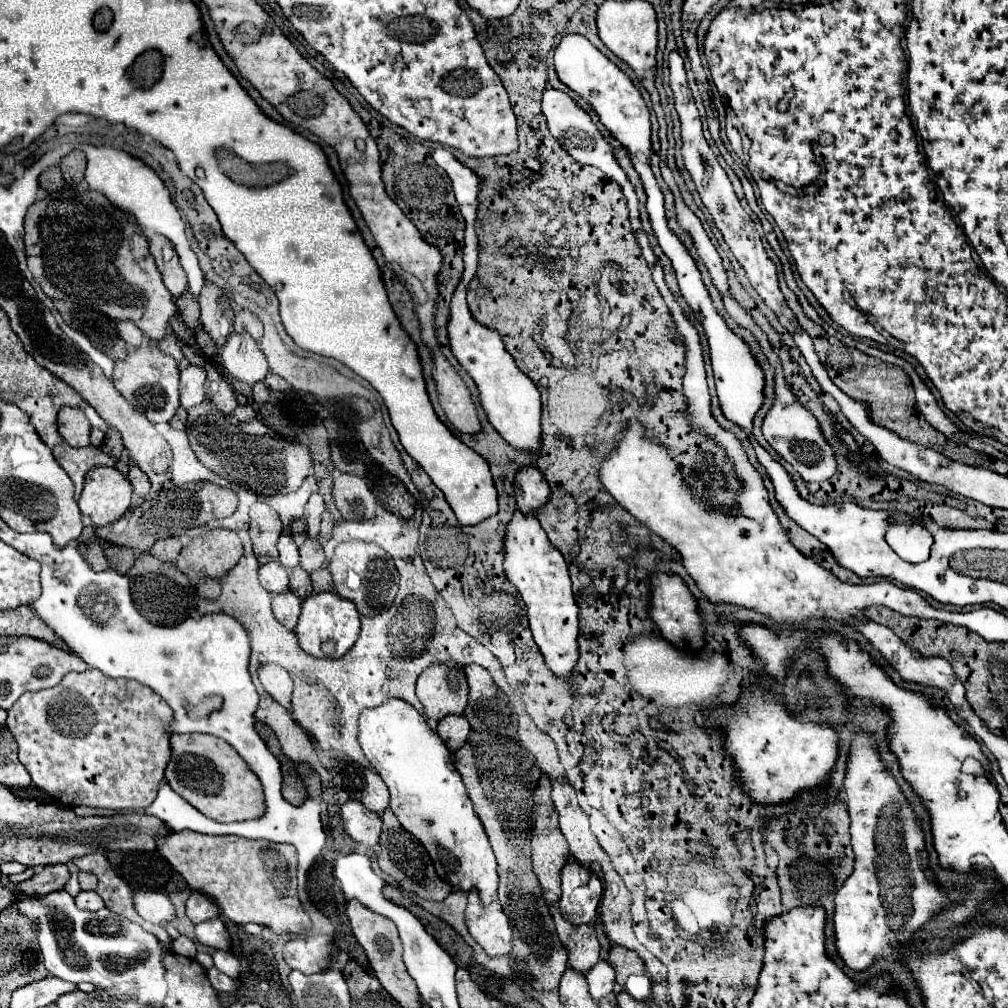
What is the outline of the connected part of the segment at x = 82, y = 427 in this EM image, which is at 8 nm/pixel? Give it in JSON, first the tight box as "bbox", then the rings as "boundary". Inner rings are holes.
{"bbox":[58,408,90,448],"boundary":[[[62,408],[58,412],[58,432],[74,448],[90,444],[90,422],[80,408]]]}

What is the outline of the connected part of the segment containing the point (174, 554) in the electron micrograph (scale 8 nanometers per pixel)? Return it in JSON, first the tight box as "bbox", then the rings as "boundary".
{"bbox":[152,536,182,564],"boundary":[[[176,536],[160,538],[160,540],[152,546],[152,550],[154,550],[154,556],[156,556],[156,558],[174,564],[176,558],[178,558],[178,554],[180,554],[180,550],[182,550],[182,542],[180,542]]]}

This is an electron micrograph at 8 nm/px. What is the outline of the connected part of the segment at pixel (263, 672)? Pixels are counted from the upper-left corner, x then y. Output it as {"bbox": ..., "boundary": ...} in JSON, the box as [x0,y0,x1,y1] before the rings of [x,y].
{"bbox":[258,664,294,708],"boundary":[[[264,664],[264,666],[260,666],[258,676],[260,676],[260,682],[262,682],[264,690],[278,704],[282,704],[284,708],[290,708],[290,696],[292,696],[292,688],[294,688],[290,674],[282,666]]]}

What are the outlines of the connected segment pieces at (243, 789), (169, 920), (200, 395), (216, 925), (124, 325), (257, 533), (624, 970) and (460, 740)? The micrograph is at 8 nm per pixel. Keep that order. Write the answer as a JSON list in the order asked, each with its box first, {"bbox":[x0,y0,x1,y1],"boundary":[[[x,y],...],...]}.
[{"bbox":[166,734,264,822],"boundary":[[[172,734],[170,746],[172,758],[166,768],[166,780],[204,816],[218,822],[238,822],[264,814],[262,784],[228,742],[206,734]]]},{"bbox":[132,890,176,924],"boundary":[[[134,890],[132,892],[132,902],[134,902],[134,908],[136,912],[152,922],[152,924],[174,924],[176,918],[174,918],[174,906],[170,904],[168,896],[166,894],[160,894],[160,892],[144,892],[144,890]]]},{"bbox":[180,364,206,410],"boundary":[[[190,364],[188,368],[182,370],[182,374],[180,374],[180,404],[182,404],[182,408],[188,410],[188,408],[204,402],[204,398],[206,398],[204,384],[206,384],[206,372],[202,370],[202,366]]]},{"bbox":[196,918,230,950],"boundary":[[[212,918],[212,920],[206,920],[204,924],[198,924],[196,938],[198,938],[198,942],[218,948],[218,950],[230,948],[230,936],[228,936],[228,930],[220,918]]]},{"bbox":[118,320,144,348],"boundary":[[[130,320],[118,322],[118,334],[130,348],[138,348],[144,344],[142,330],[138,330],[138,326],[134,326],[134,322],[130,322]]]},{"bbox":[250,502,282,564],"boundary":[[[256,502],[250,508],[250,538],[254,544],[254,554],[260,564],[278,560],[276,542],[282,534],[282,524],[274,508],[264,502]]]},{"bbox":[608,944,648,988],"boundary":[[[612,944],[608,962],[614,966],[614,970],[616,970],[616,982],[623,988],[628,976],[640,976],[640,974],[648,976],[642,958],[638,954],[634,954],[632,950],[626,950],[624,946]]]},{"bbox":[436,714,470,752],"boundary":[[[450,714],[450,716],[442,718],[442,722],[438,722],[436,732],[438,732],[438,736],[446,742],[446,746],[448,746],[452,752],[456,752],[456,750],[466,742],[466,738],[468,738],[468,734],[470,734],[470,724],[466,722],[464,716],[454,716],[454,714]]]}]

